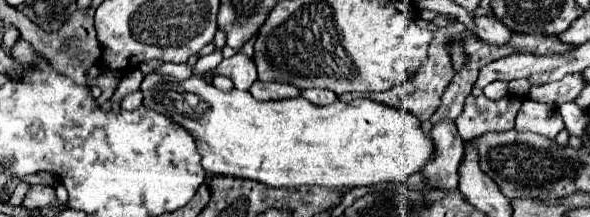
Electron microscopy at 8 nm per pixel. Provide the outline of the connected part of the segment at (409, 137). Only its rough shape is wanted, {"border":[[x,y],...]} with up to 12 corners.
{"border":[[144,77],[208,175],[270,187],[402,183],[434,155],[370,99],[258,101]]}

